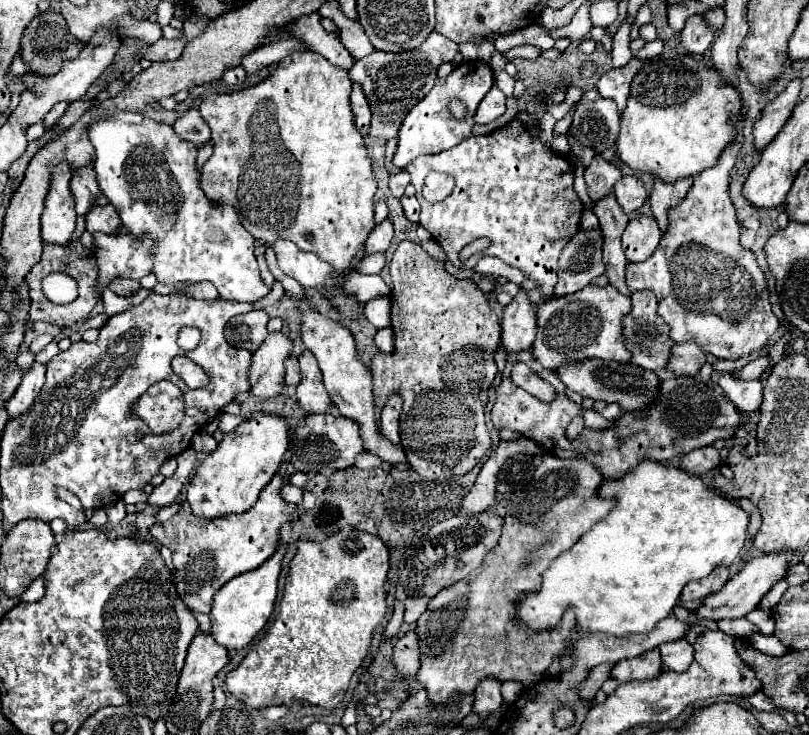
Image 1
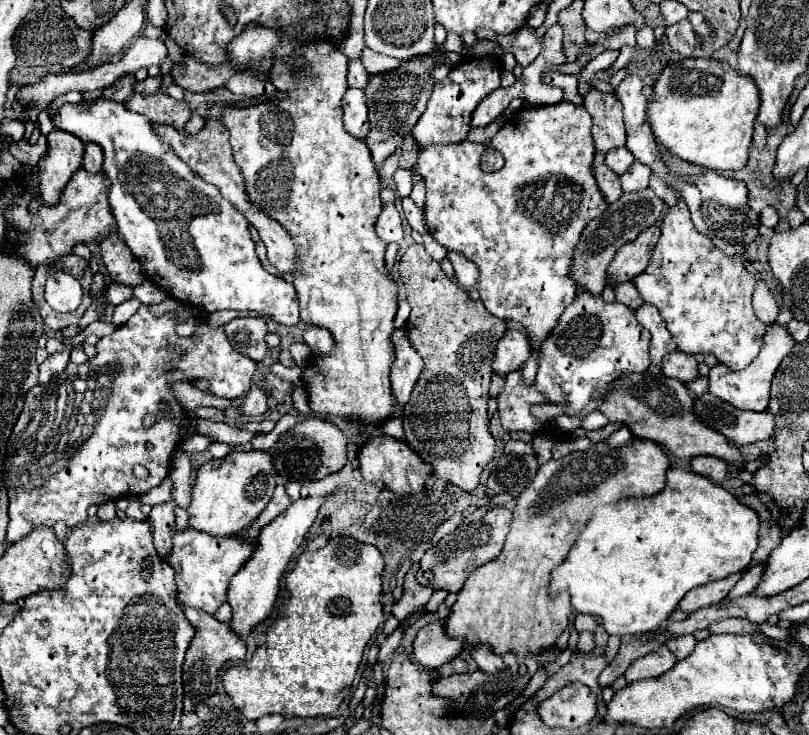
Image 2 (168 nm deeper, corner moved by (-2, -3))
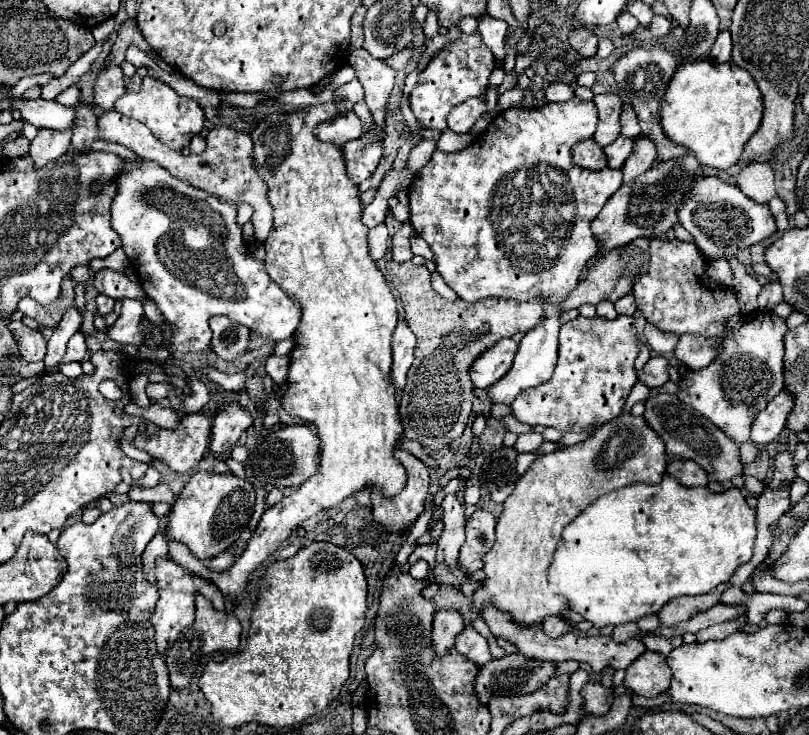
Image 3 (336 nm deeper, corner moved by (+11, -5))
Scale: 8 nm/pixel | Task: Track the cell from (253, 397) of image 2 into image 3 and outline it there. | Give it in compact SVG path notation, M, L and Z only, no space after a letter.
M226 404L214 418L212 442L210 442L212 456L220 458L224 452L236 446L242 432L250 426L252 426L252 416L246 408L236 406L236 404Z

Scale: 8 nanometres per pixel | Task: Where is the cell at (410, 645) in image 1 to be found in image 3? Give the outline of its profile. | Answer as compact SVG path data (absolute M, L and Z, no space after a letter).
M456 608L438 610L434 616L432 640L438 656L448 654L454 648L454 638L464 630L464 618Z

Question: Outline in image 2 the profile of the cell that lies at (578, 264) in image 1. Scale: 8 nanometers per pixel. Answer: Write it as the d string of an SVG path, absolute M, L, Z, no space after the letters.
M647 188L637 194L623 194L613 206L609 206L599 218L591 220L573 252L571 262L571 278L577 282L577 288L585 288L591 294L601 294L605 288L605 274L609 268L609 262L613 260L615 252L629 240L635 240L637 234L643 228L649 228L659 222L663 210L663 202Z

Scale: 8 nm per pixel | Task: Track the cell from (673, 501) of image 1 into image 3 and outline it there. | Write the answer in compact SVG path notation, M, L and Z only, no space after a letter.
M668 474L662 478L660 484L644 484L644 482L636 482L618 490L612 490L604 496L600 496L598 500L594 500L584 512L580 512L562 532L562 540L554 552L554 560L550 564L548 570L548 580L550 580L550 588L556 594L562 594L568 598L568 606L570 610L582 614L588 622L592 622L596 628L602 628L606 624L626 624L626 622L634 622L646 614L656 614L668 600L678 598L678 596L698 596L698 594L706 594L710 590L714 590L718 584L728 582L730 576L736 572L738 566L746 564L752 558L752 546L754 546L754 538L756 538L756 510L750 508L742 496L742 492L738 488L728 488L720 494L710 492L708 488L686 488L682 484L678 484L674 478L670 478Z

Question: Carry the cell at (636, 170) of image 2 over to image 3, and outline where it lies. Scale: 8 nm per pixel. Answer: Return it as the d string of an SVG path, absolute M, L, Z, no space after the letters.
M640 134L636 144L634 144L634 152L630 154L630 158L626 160L626 164L622 166L622 174L624 174L624 182L634 180L636 176L644 174L646 170L652 168L652 164L656 162L656 144L652 144L652 140L648 140L648 136Z

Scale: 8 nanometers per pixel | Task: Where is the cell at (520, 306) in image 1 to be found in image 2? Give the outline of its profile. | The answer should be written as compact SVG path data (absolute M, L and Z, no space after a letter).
M505 330L501 340L497 342L497 352L493 360L493 370L497 374L507 374L519 370L523 362L529 358L529 338L521 330Z

